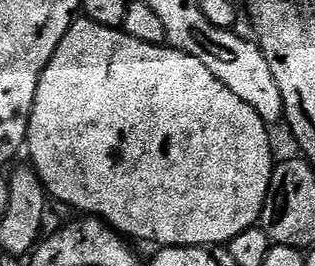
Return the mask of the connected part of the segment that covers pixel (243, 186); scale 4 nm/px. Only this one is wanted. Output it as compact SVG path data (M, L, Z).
M80 16L72 23L66 36L62 36L62 44L58 44L56 54L40 77L28 125L26 154L32 157L31 169L44 181L44 189L53 199L64 201L76 212L83 212L85 215L99 218L101 222L107 222L113 230L129 239L156 241L160 242L161 247L216 248L231 242L234 236L253 229L261 221L274 169L272 142L268 139L268 130L269 127L258 116L258 112L254 112L250 104L238 100L238 96L234 96L234 92L230 92L230 88L226 88L226 84L222 84L222 80L218 80L214 72L210 72L210 68L202 64L202 60L194 60L194 56L181 50L174 50L167 44L142 44L142 40L134 40L129 34L124 33L123 29L106 28Z

